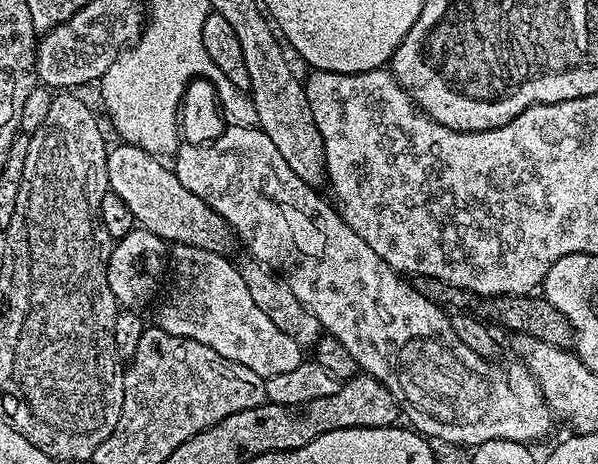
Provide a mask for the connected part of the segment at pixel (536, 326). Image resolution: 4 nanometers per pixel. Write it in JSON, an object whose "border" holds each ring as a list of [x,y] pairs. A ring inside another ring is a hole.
{"border":[[[415,276],[412,284],[416,291],[420,291],[420,295],[424,295],[432,303],[439,305],[443,311],[454,311],[465,306],[479,320],[494,327],[499,325],[502,329],[510,329],[511,334],[532,335],[532,339],[544,339],[544,343],[552,343],[563,347],[569,346],[574,340],[574,329],[568,323],[568,319],[564,319],[564,315],[560,315],[560,311],[556,311],[556,307],[552,307],[552,303],[548,303],[545,297],[541,295],[527,295],[524,297],[467,296],[463,290],[444,283],[440,279],[420,276]]]}

